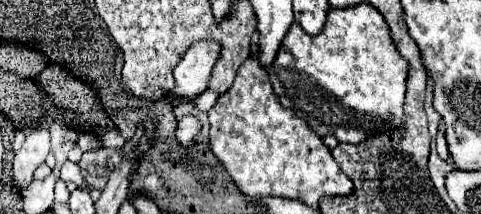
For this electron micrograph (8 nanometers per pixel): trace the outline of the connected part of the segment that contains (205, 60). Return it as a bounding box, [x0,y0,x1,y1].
[171,41,219,99]

